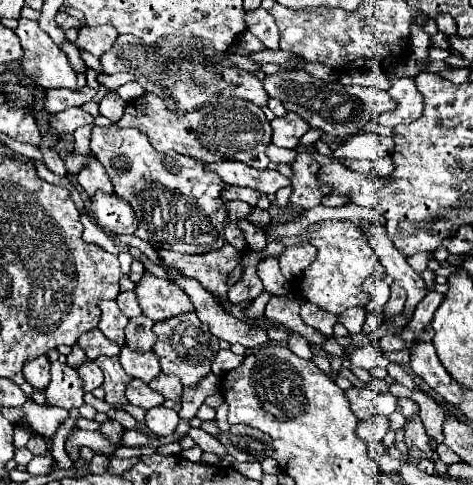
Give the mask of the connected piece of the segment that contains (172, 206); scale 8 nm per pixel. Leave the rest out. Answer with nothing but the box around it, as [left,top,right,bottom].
[91,125,225,253]

